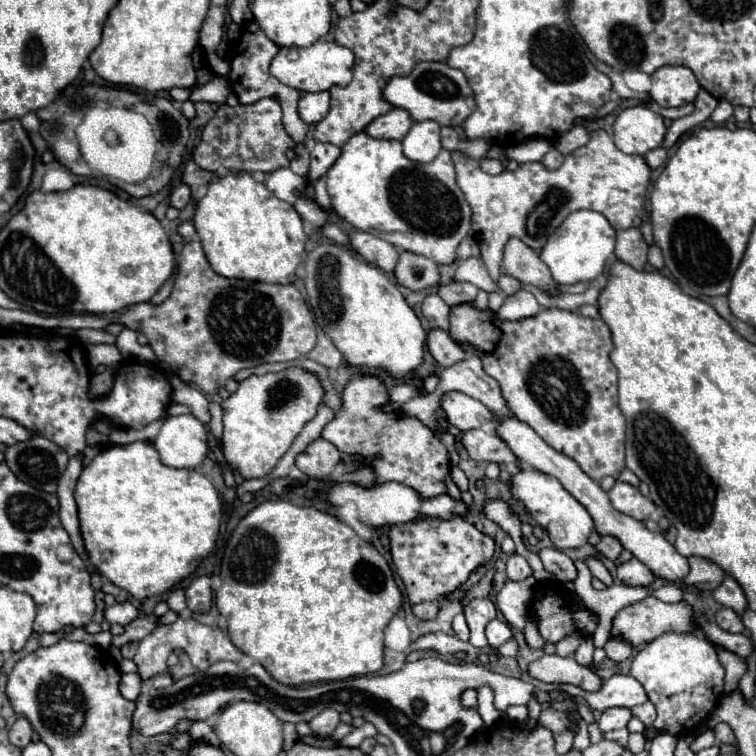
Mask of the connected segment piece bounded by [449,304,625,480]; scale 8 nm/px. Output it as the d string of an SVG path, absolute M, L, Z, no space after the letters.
M471 304L471 306L451 308L451 330L449 330L449 334L457 342L467 340L475 346L475 354L483 360L483 370L499 382L503 396L505 396L511 412L515 414L515 418L519 418L521 422L527 422L551 448L573 458L579 464L579 468L593 480L601 480L605 476L617 478L621 474L621 470L625 468L625 416L619 410L619 402L617 402L617 368L613 366L613 362L609 358L609 354L613 350L611 330L601 318L585 318L585 316L579 316L577 312L567 312L567 310L541 310L533 318L525 318L525 320L519 320L519 322L505 322L505 320L499 320L493 312L479 312Z

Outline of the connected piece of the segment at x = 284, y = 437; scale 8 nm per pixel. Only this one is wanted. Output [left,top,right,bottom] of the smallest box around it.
[223,368,323,478]

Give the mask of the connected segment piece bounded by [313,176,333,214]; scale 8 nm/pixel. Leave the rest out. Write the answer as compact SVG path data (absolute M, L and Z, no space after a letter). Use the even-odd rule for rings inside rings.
M321 176L319 180L315 180L315 200L327 208L327 212L333 214L333 208L331 208L331 200L329 200L329 194L327 194L327 188L325 188L325 176Z

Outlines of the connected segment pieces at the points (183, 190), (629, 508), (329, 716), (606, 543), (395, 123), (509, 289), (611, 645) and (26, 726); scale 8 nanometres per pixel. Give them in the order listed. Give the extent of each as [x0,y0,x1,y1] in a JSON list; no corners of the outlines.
[[171,184,191,210],[609,480,655,520],[309,708,341,736],[595,536,623,560],[365,108,413,140],[497,274,521,296],[605,638,633,662],[9,716,33,748]]

